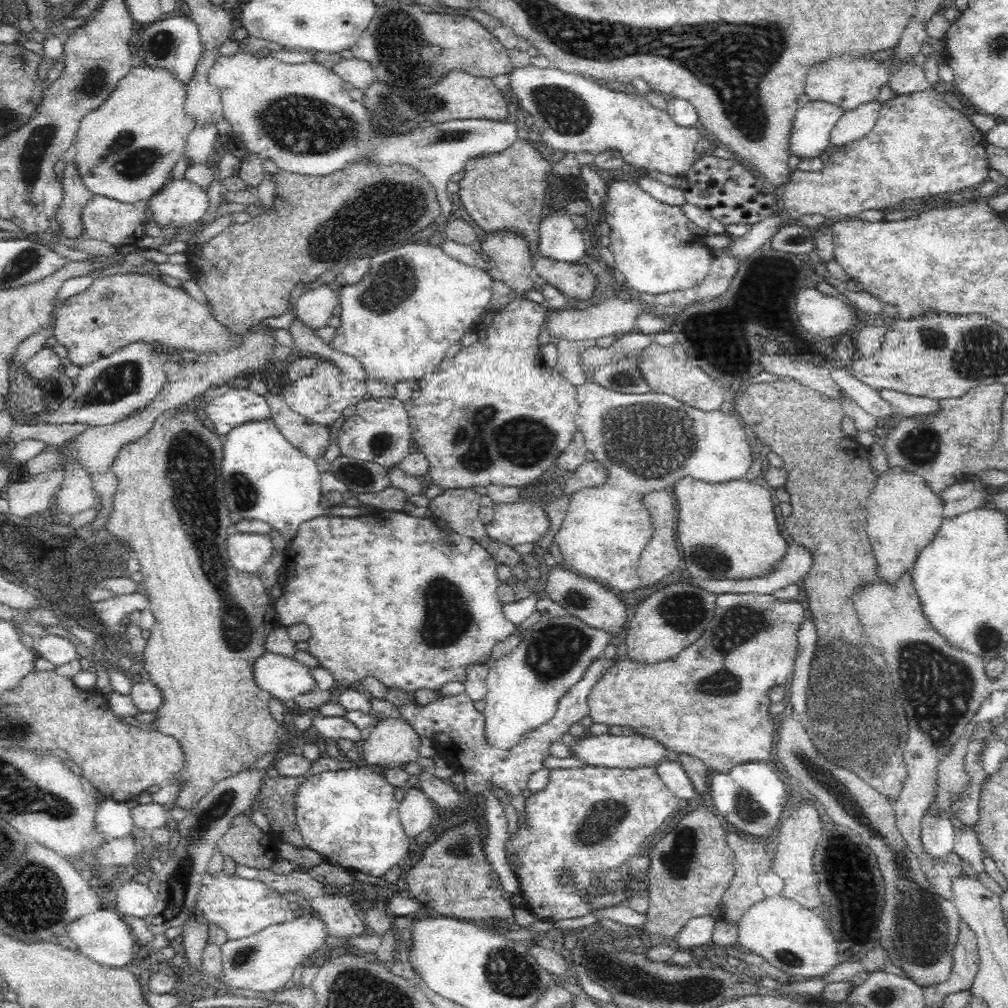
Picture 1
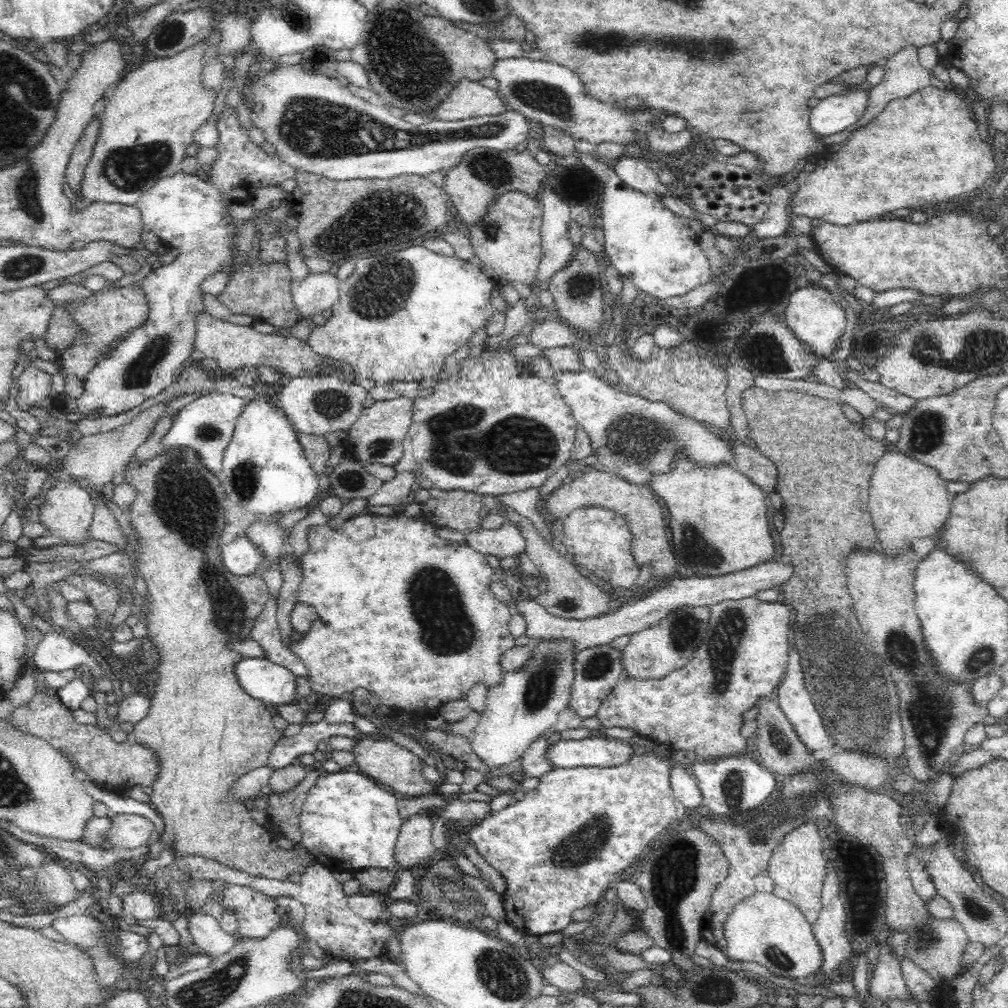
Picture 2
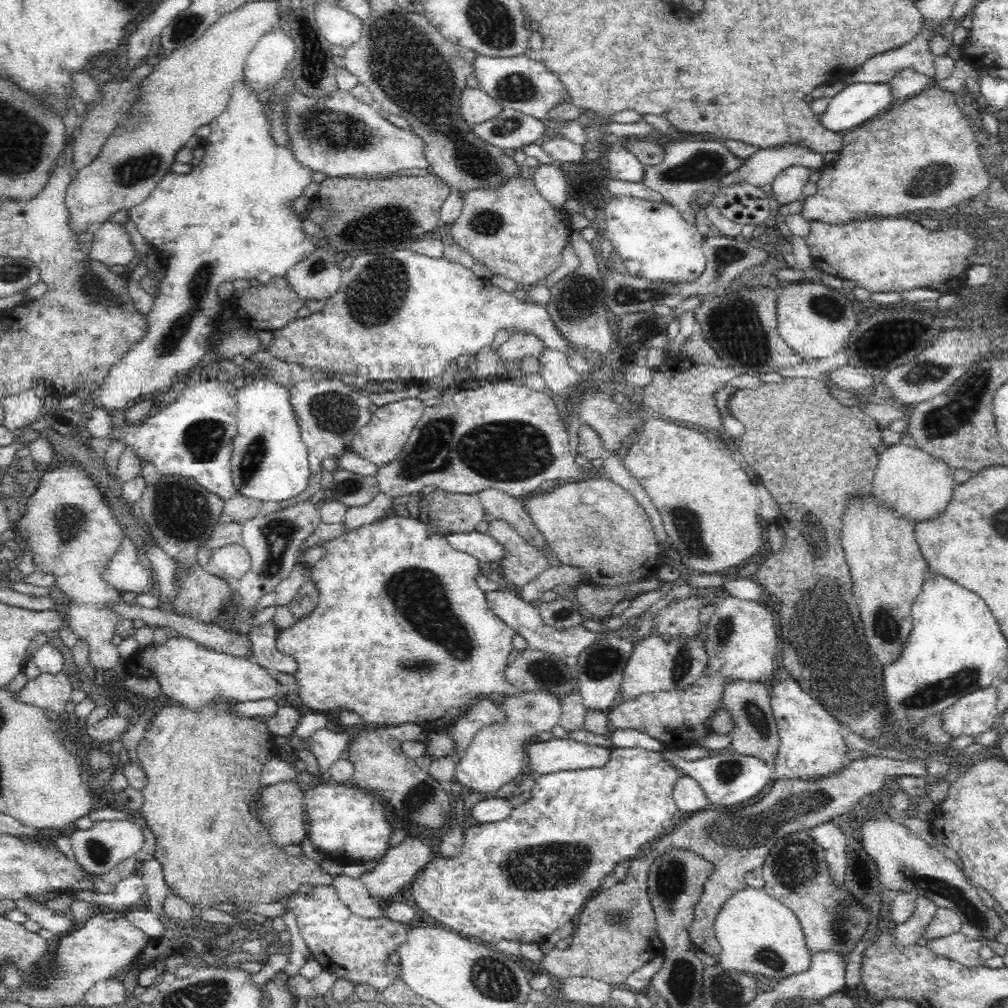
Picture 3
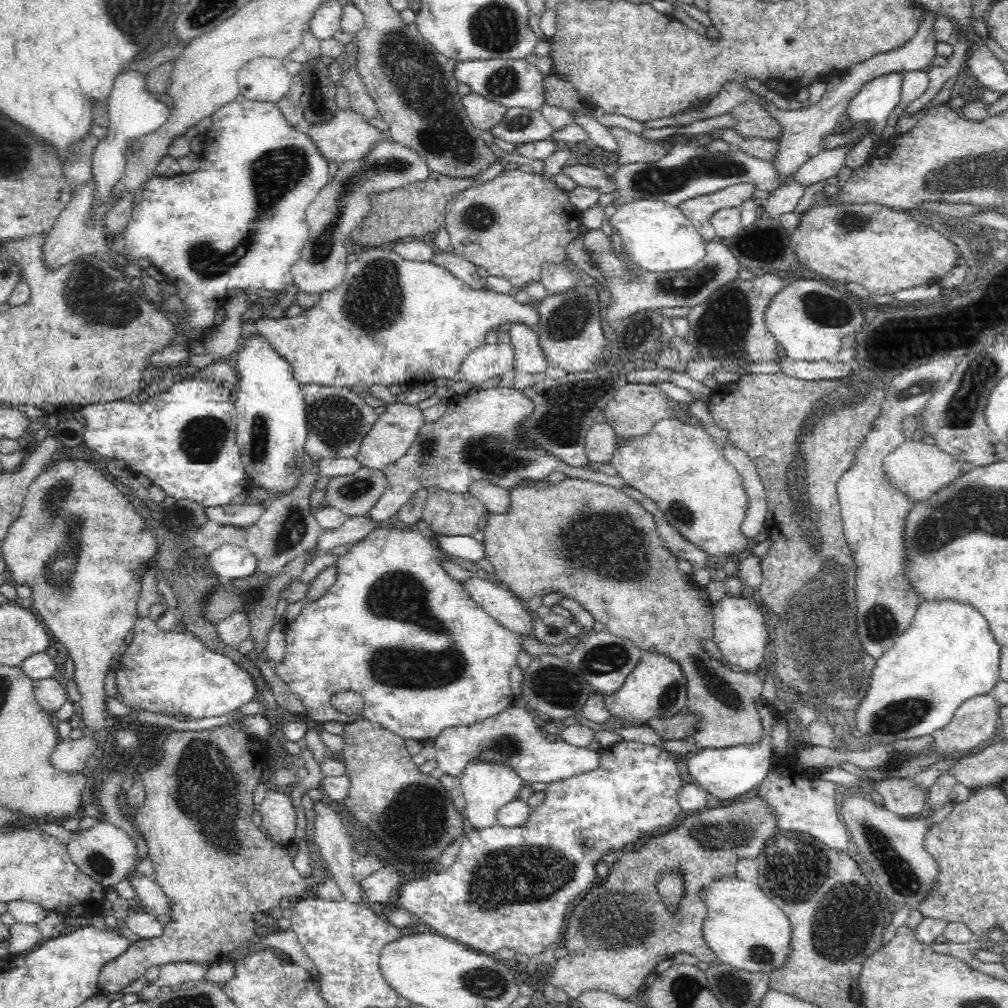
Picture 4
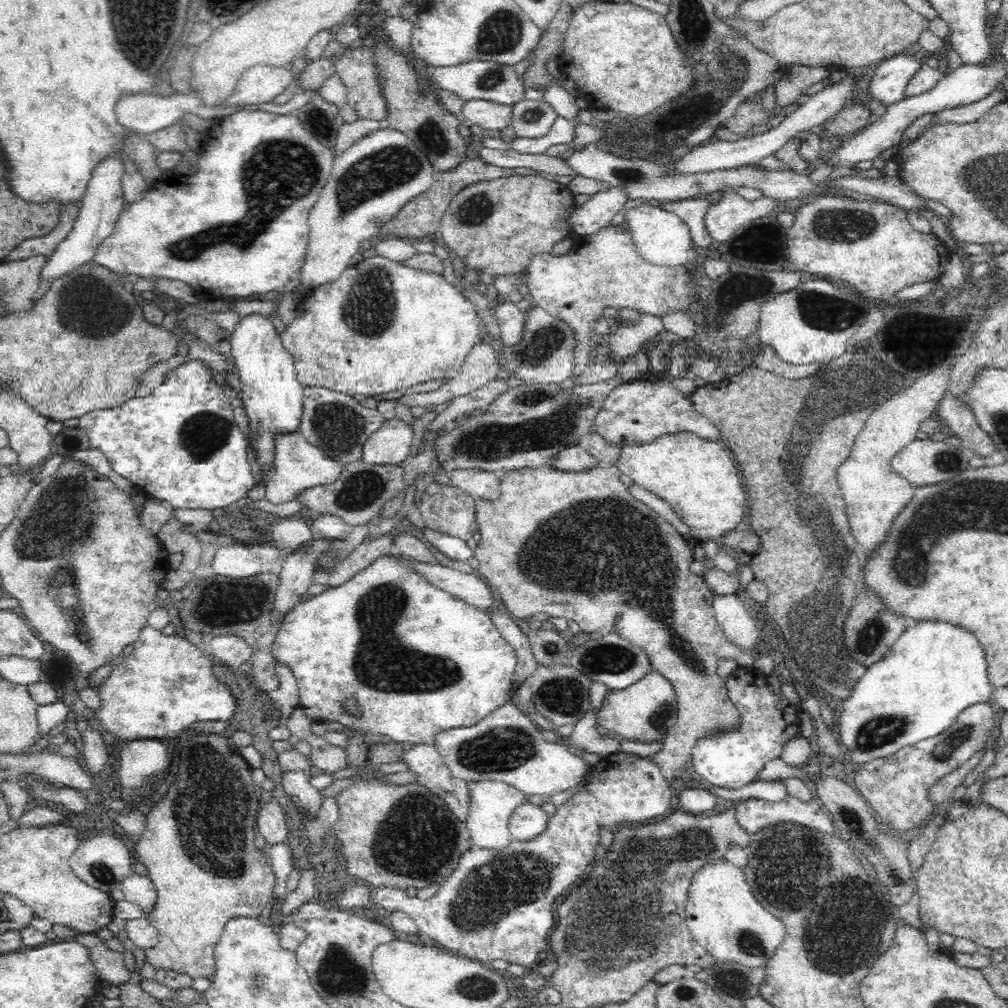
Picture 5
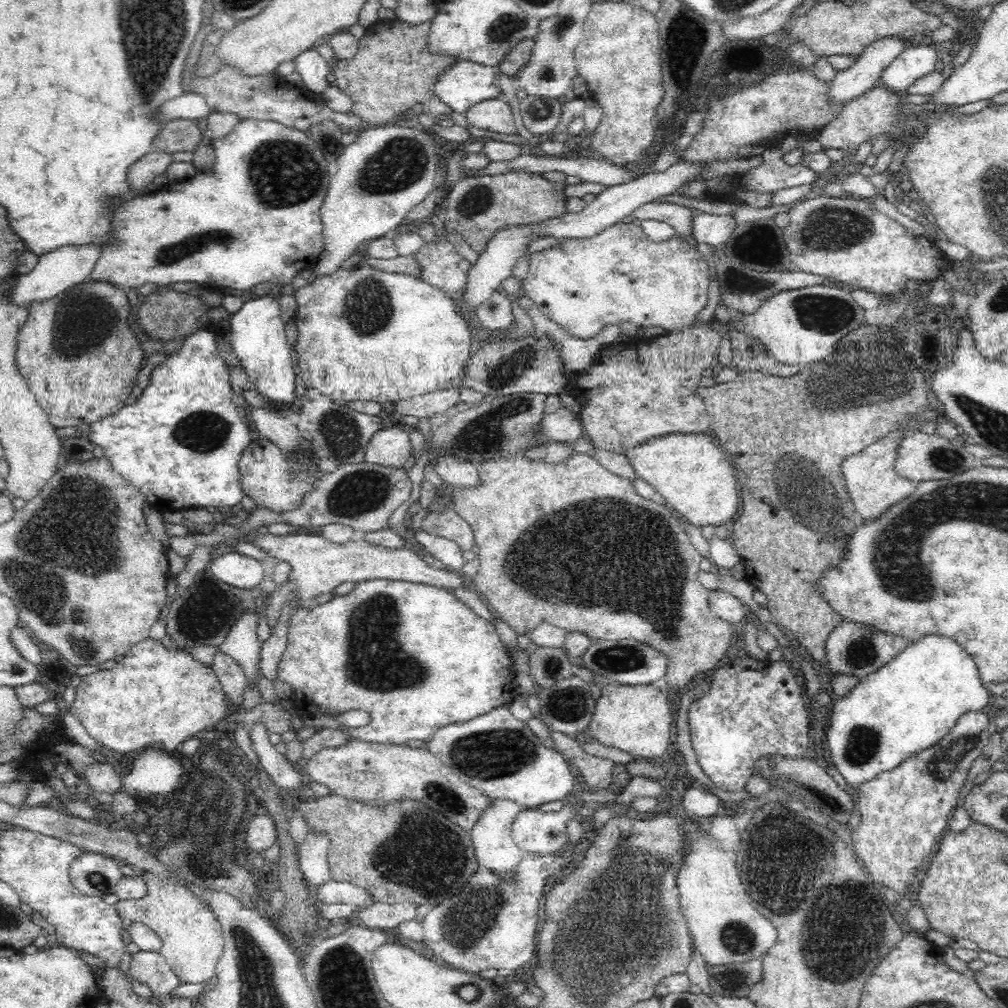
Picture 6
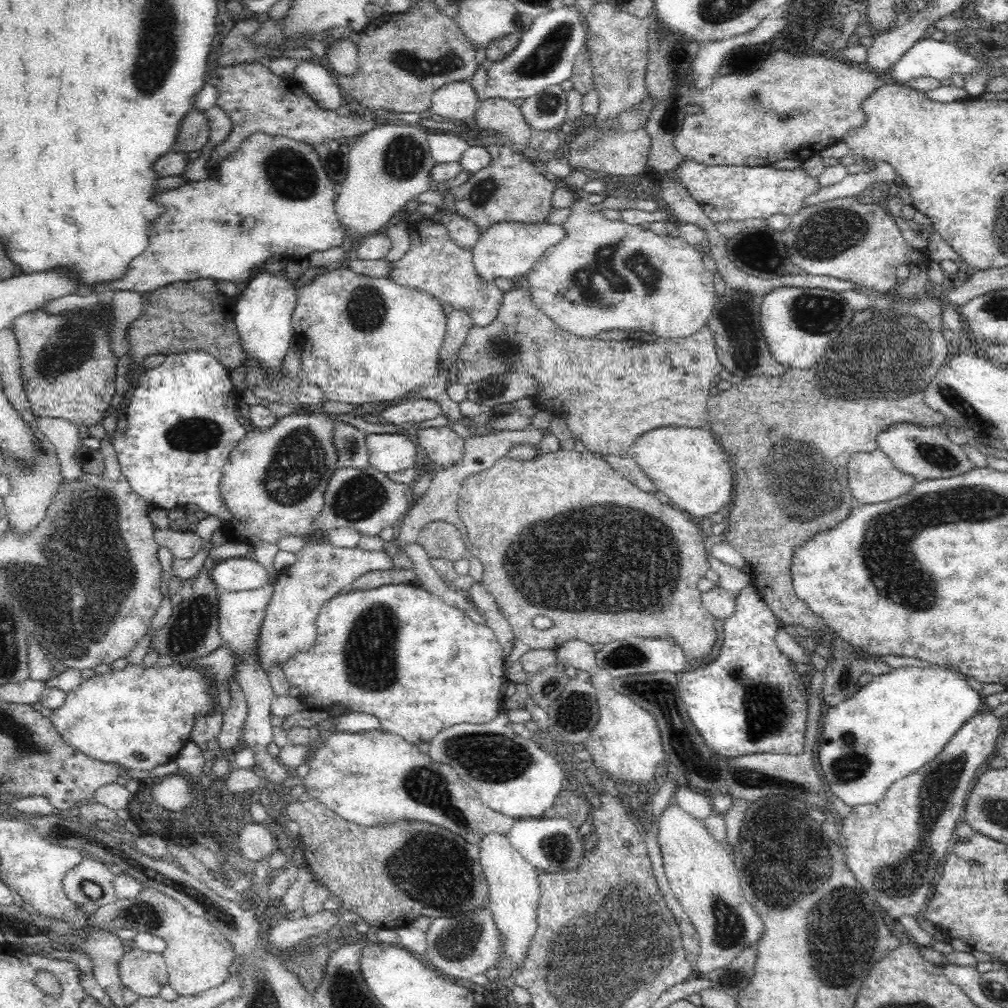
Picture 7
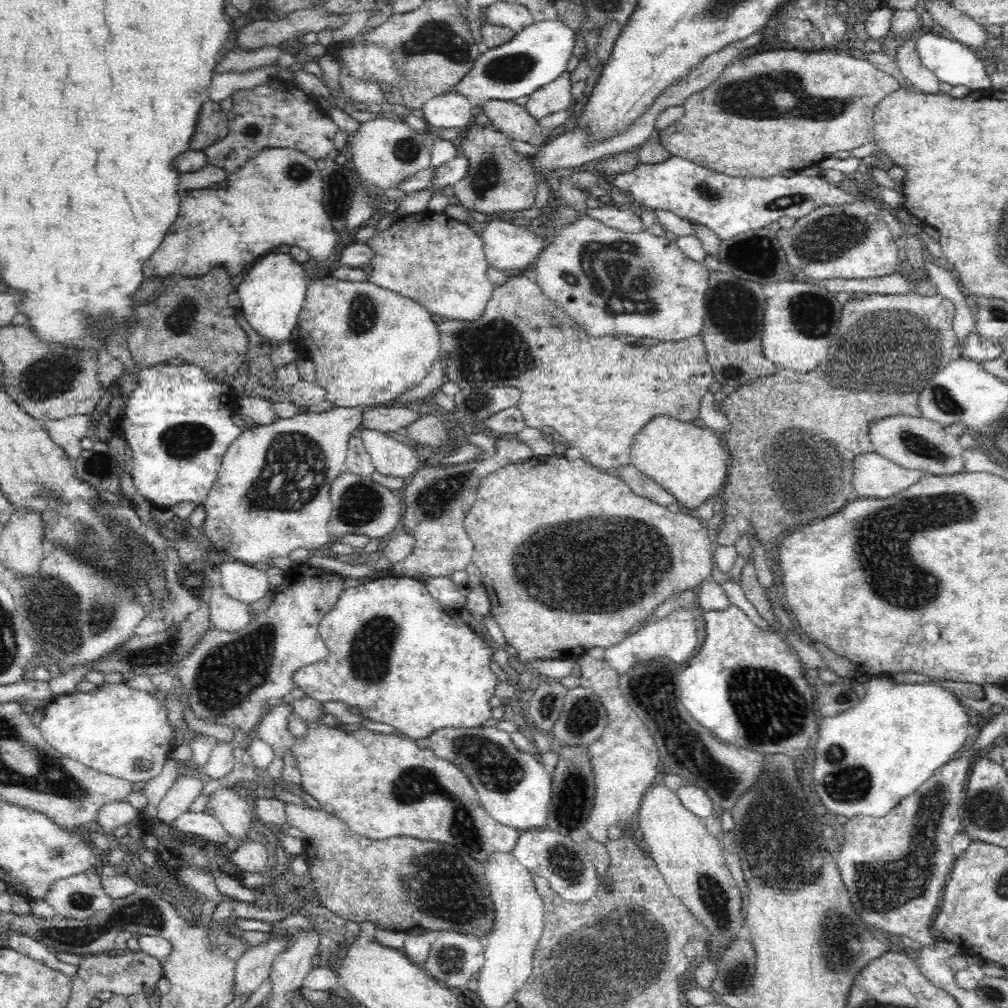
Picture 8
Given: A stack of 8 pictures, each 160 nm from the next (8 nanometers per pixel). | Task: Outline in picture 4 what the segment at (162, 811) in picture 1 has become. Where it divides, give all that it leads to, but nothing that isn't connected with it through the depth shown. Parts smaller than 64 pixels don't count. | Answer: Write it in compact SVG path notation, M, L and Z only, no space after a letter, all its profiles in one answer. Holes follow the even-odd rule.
M100 822L80 834L73 834L67 842L67 851L74 864L78 865L84 874L105 888L115 885L124 878L129 878L139 861L136 855L136 843L132 837L122 828L108 822Z

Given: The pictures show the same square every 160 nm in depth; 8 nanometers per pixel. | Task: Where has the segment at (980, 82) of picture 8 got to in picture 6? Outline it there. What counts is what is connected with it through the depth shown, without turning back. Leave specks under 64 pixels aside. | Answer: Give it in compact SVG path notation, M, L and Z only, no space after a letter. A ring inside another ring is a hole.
M932 45L904 49L880 75L880 84L894 92L906 90L918 77L935 70L937 53Z

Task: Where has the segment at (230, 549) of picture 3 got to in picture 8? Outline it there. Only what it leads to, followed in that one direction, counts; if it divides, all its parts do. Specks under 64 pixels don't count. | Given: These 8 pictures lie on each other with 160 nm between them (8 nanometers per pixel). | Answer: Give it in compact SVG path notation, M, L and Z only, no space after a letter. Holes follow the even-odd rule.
M224 561L215 575L219 576L226 594L244 605L260 600L271 588L266 568L247 563Z

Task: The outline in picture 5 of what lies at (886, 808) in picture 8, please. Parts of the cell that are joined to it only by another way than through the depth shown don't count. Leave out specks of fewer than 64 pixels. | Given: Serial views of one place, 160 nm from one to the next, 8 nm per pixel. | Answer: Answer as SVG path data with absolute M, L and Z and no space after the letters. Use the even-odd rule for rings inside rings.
M920 619L919 621L909 621L906 630L898 637L898 640L894 642L881 659L878 659L878 662L875 662L872 666L868 667L864 676L860 678L857 686L853 689L851 696L847 701L842 703L844 711L838 721L839 740L842 743L844 751L847 751L851 755L851 764L858 768L865 762L874 760L874 758L880 758L889 755L890 753L898 752L902 746L912 746L912 744L926 740L926 738L938 736L938 734L944 732L944 730L952 725L956 718L966 710L968 706L982 702L989 702L993 690L994 689L991 686L989 679L986 651L984 651L982 644L980 644L980 640L978 640L972 632L968 632L968 630L964 630L964 628L960 628L960 626L954 626L954 624L950 624L950 622L942 622L940 619Z

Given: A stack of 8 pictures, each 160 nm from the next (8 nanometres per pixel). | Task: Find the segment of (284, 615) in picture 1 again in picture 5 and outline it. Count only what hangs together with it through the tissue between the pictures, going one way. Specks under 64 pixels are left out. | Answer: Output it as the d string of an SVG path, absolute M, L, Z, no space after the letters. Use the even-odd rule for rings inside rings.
M392 553L380 555L367 567L354 573L346 582L332 589L319 592L309 597L306 602L297 604L285 614L280 630L277 632L273 642L273 656L276 662L288 666L298 682L298 696L300 697L299 708L304 710L306 717L311 722L332 721L340 723L355 730L372 731L390 736L395 742L411 747L418 744L435 745L437 734L449 728L462 728L478 725L485 717L488 717L498 708L512 701L513 691L516 687L514 674L516 673L517 658L514 647L500 634L498 627L492 622L488 613L468 605L467 602L459 600L454 595L434 586L418 569L410 567L408 559L402 554ZM347 698L354 698L358 703L363 718L354 720L344 709Z

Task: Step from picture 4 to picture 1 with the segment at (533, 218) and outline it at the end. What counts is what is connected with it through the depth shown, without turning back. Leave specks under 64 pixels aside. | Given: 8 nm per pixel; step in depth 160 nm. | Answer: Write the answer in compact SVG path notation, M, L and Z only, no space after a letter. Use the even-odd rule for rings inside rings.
M508 233L488 234L482 240L482 255L498 267L499 280L522 298L536 285L531 280L532 257L522 237Z

